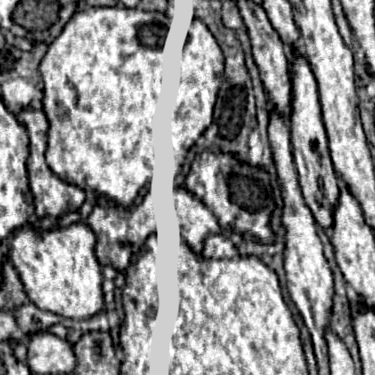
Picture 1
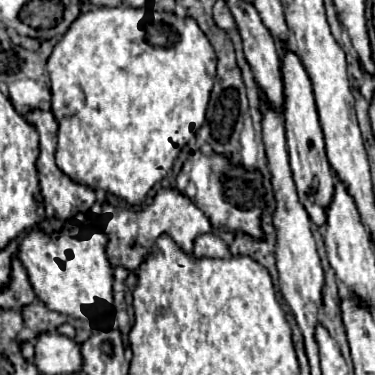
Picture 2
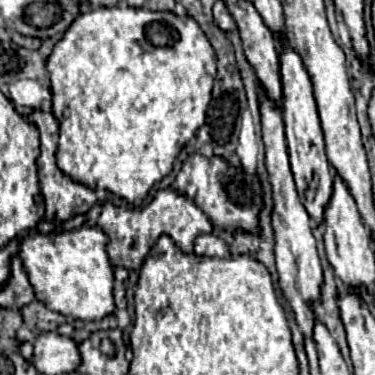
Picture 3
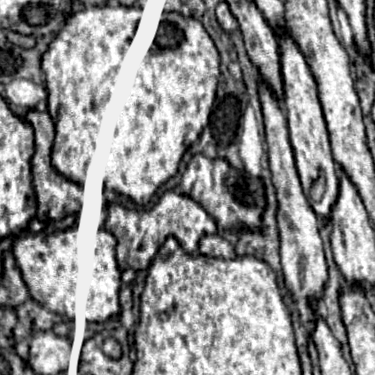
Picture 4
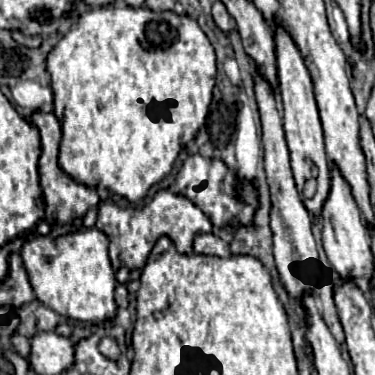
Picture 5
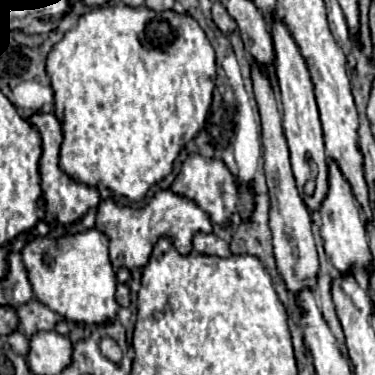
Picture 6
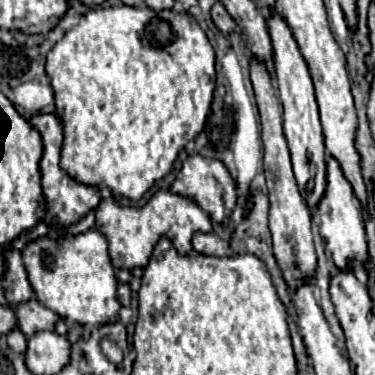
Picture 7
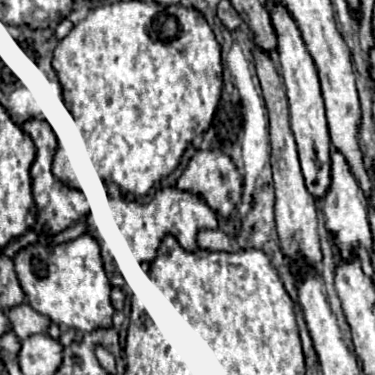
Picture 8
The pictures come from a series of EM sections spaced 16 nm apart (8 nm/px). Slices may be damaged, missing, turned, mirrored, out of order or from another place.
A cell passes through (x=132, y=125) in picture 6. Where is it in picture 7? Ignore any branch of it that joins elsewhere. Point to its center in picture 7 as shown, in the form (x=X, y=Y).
(x=133, y=85)

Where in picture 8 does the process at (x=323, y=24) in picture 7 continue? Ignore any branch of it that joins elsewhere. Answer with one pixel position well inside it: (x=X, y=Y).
(x=308, y=3)

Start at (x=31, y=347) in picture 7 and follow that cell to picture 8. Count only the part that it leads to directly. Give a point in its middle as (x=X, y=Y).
(x=40, y=356)

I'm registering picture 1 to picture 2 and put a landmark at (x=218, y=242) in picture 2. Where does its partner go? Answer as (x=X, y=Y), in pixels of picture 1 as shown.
(x=226, y=242)

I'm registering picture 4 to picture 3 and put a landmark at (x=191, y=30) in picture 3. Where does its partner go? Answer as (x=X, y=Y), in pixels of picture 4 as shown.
(x=196, y=31)

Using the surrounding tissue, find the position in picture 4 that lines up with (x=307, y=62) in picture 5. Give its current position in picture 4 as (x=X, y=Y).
(x=310, y=63)

